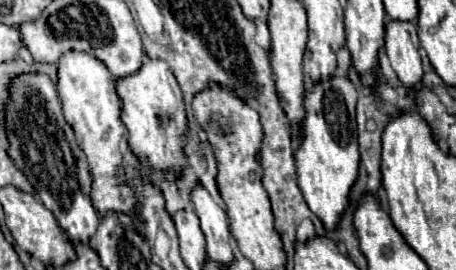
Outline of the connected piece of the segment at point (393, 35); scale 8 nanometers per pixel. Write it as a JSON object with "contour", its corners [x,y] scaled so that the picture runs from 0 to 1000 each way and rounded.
{"contour":[[[851,81],[846,89],[846,200],[873,296],[890,326],[925,319],[925,215],[921,148],[912,133],[912,96],[904,81]]]}

